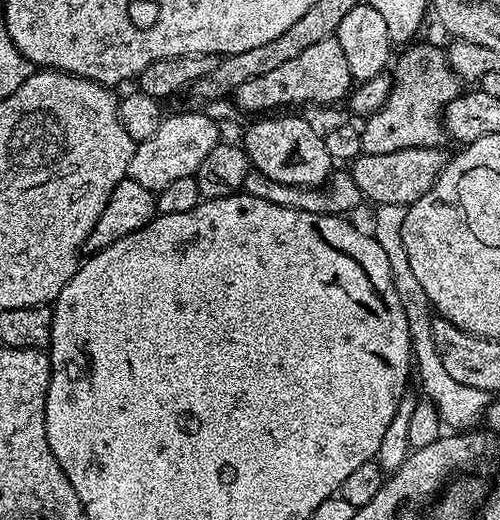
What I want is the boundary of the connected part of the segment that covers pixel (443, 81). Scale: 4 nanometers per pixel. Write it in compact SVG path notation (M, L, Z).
M432 43L408 45L404 51L404 79L397 78L392 85L392 92L388 100L373 115L363 120L360 132L362 133L362 152L366 155L374 153L398 153L398 149L418 149L419 147L440 147L446 139L444 129L444 107L454 101L456 95L461 94L462 80L448 67L448 57Z

